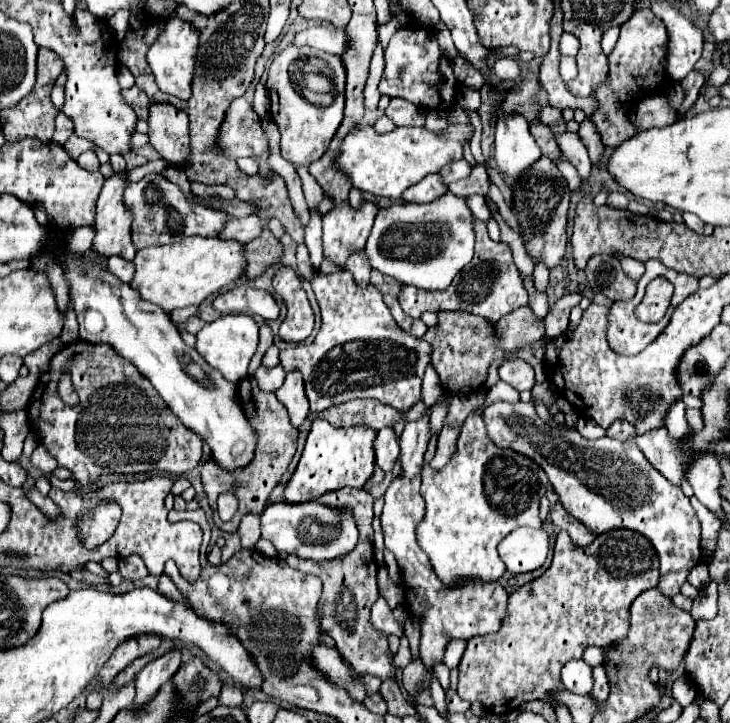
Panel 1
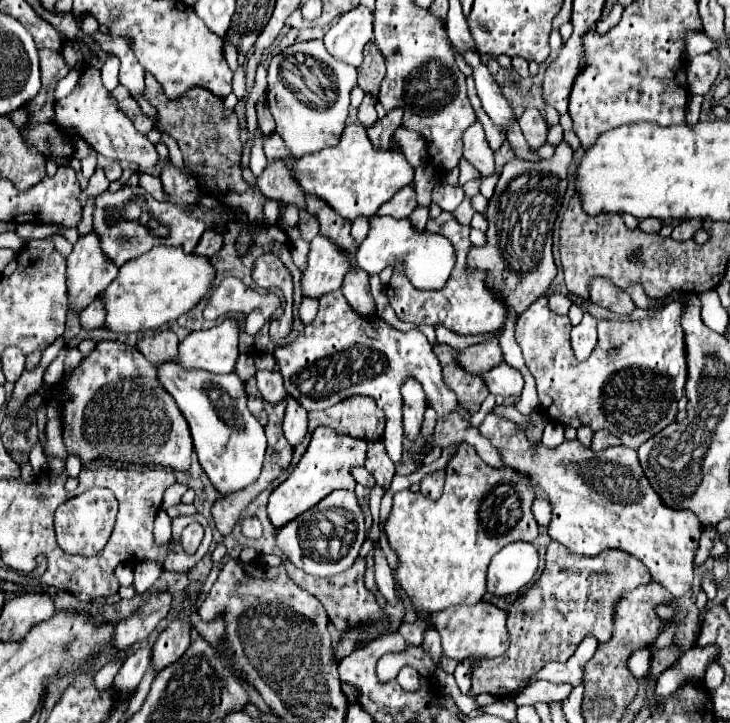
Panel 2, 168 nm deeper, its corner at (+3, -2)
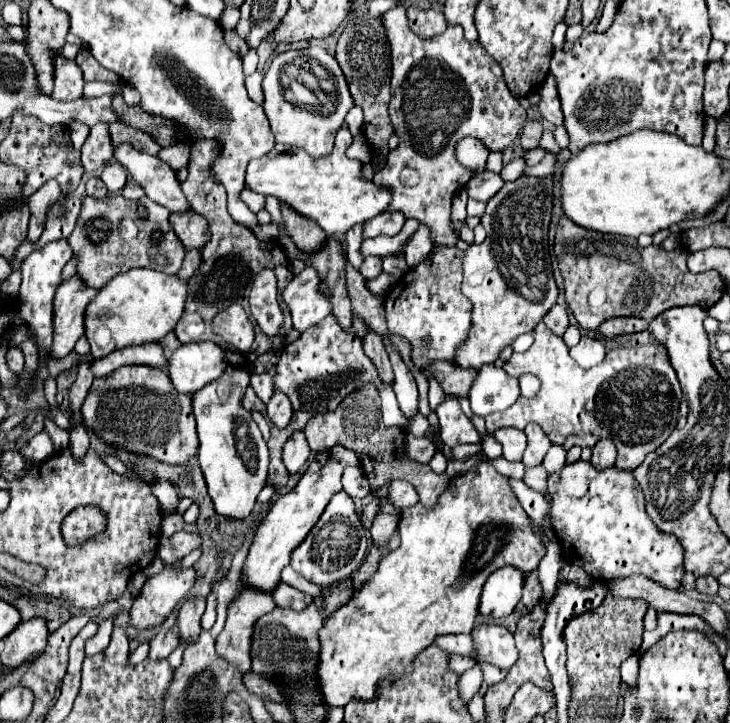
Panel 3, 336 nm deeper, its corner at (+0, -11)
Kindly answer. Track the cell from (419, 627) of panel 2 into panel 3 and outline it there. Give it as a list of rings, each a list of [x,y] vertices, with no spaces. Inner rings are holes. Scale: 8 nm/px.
[[[445,635],[443,639],[435,639],[435,643],[439,643],[441,647],[447,647],[447,651],[451,651],[451,653],[459,653],[459,655],[465,655],[471,659],[477,657],[471,635]]]

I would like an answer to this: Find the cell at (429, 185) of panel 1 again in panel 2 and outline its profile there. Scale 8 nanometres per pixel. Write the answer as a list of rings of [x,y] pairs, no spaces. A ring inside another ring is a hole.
[[[404,186],[402,190],[398,190],[394,194],[392,200],[388,200],[386,204],[380,206],[378,214],[380,216],[388,214],[388,216],[394,216],[394,218],[408,218],[416,206],[418,206],[416,188],[414,186]]]

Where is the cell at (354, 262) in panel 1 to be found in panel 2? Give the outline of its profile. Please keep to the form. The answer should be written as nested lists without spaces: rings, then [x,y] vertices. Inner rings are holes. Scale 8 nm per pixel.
[[[352,268],[342,284],[342,294],[346,296],[348,304],[362,316],[374,316],[376,306],[370,294],[370,284],[368,284],[368,272],[360,268]]]

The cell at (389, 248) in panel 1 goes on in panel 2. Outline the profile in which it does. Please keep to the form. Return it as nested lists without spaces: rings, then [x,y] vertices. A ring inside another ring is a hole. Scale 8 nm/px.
[[[374,214],[370,218],[370,230],[364,242],[358,248],[356,262],[360,268],[364,268],[368,274],[380,274],[386,266],[402,264],[402,270],[406,278],[412,282],[418,290],[442,290],[454,270],[456,264],[456,250],[454,244],[442,236],[432,234],[426,230],[416,230],[408,218],[396,220],[392,216],[378,216]]]

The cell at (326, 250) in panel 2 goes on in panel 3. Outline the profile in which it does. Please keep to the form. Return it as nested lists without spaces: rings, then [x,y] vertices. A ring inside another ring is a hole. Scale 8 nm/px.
[[[307,267],[283,289],[283,303],[287,305],[293,329],[303,333],[317,325],[331,313],[331,303],[319,293],[319,277],[313,267]]]

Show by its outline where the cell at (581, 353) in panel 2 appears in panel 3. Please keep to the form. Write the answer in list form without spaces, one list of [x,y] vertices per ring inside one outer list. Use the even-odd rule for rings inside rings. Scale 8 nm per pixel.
[[[585,333],[581,337],[581,341],[573,349],[569,349],[569,353],[581,367],[593,367],[593,365],[599,365],[603,361],[605,347],[593,335]]]

